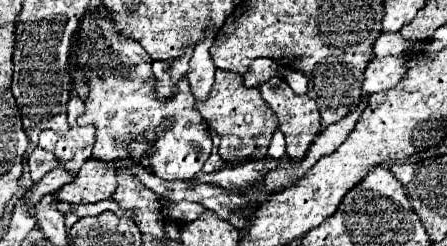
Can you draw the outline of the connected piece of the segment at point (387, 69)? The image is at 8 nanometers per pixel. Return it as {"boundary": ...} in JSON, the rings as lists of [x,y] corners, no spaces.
{"boundary":[[[387,56],[381,60],[373,60],[365,68],[365,78],[363,78],[363,94],[373,94],[391,88],[393,84],[403,78],[407,72],[407,56]]]}

